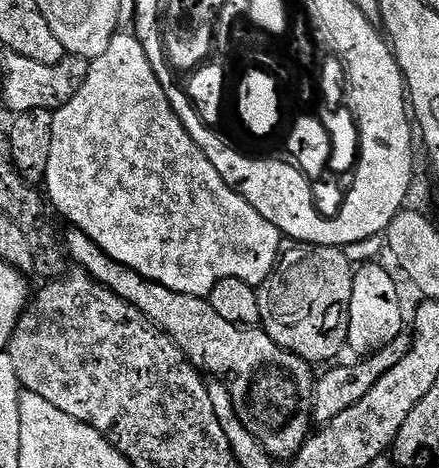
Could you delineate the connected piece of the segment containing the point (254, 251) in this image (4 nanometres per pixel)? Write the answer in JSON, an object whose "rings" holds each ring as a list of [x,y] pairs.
{"rings":[[[119,31],[111,39],[107,51],[90,60],[89,74],[75,99],[71,99],[71,103],[53,113],[51,159],[47,159],[47,171],[43,175],[43,189],[47,194],[48,204],[52,208],[54,205],[75,228],[82,229],[94,241],[92,244],[102,249],[111,259],[123,263],[128,269],[149,281],[159,283],[163,287],[171,287],[171,291],[208,298],[219,279],[243,279],[243,283],[254,287],[262,285],[277,266],[277,258],[283,249],[283,235],[271,223],[267,223],[267,219],[263,219],[263,215],[259,215],[259,211],[255,211],[255,207],[251,207],[251,203],[247,203],[247,199],[243,199],[226,183],[224,177],[219,175],[208,152],[201,150],[202,146],[191,139],[178,110],[169,102],[169,97],[161,85],[164,85],[162,78],[158,77],[151,67],[144,45],[132,32]]]}

